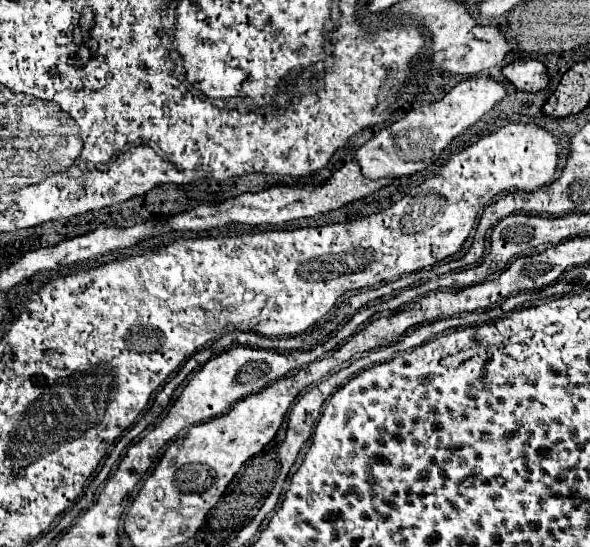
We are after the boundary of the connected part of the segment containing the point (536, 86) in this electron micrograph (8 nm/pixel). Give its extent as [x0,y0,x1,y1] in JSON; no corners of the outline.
[501,58,549,92]

